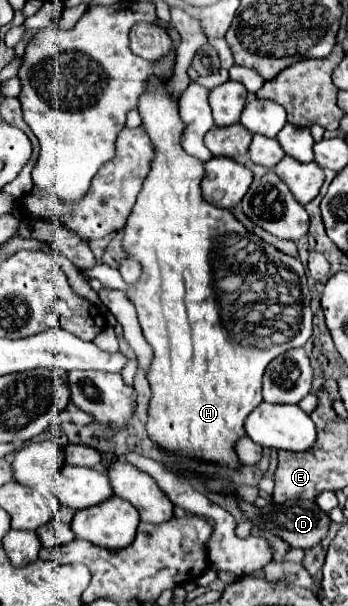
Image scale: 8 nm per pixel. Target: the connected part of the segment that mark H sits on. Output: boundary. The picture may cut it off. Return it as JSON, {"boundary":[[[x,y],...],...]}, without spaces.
{"boundary":[[[149,77],[145,83],[145,89],[139,97],[139,105],[137,111],[141,115],[143,121],[143,129],[147,131],[147,135],[151,137],[151,143],[155,147],[155,157],[151,161],[151,169],[143,181],[143,187],[137,195],[135,207],[123,227],[123,251],[129,259],[137,261],[141,265],[141,277],[135,285],[127,285],[127,297],[133,301],[135,309],[137,309],[137,317],[139,317],[139,325],[143,329],[143,337],[147,339],[147,343],[153,349],[153,361],[151,367],[147,371],[147,381],[151,385],[151,401],[149,401],[149,421],[147,421],[147,433],[149,439],[163,451],[177,455],[177,457],[189,457],[189,459],[199,459],[217,467],[227,467],[227,469],[241,469],[241,461],[235,453],[235,443],[245,437],[245,419],[247,415],[255,409],[255,405],[259,405],[259,401],[263,401],[261,397],[261,377],[265,367],[279,357],[281,353],[293,349],[293,347],[301,347],[307,343],[307,339],[313,333],[313,315],[311,315],[311,293],[307,289],[307,277],[305,277],[305,269],[301,265],[299,259],[287,257],[283,253],[279,253],[275,247],[267,245],[265,241],[261,241],[259,237],[255,237],[253,233],[249,233],[247,237],[247,229],[243,231],[243,225],[233,217],[231,211],[227,209],[215,209],[213,205],[207,205],[207,201],[203,201],[201,197],[201,189],[199,183],[203,179],[203,163],[191,155],[187,155],[181,149],[181,137],[183,137],[183,119],[179,117],[179,105],[177,99],[171,97],[173,93],[169,91],[169,79],[161,79],[161,77]]]}

